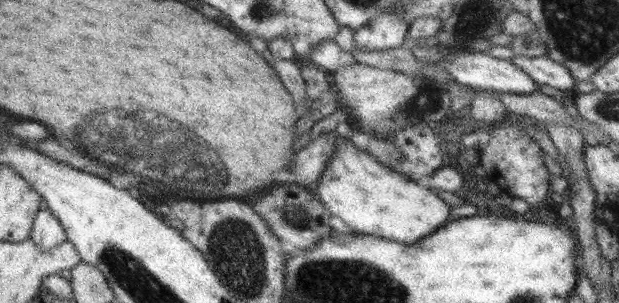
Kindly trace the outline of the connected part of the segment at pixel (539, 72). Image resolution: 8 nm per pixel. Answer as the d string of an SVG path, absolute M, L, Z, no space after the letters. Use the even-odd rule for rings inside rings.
M511 56L511 64L517 66L531 80L538 84L547 84L562 91L573 88L575 80L571 78L564 65L553 62L548 57L527 58L527 56Z

